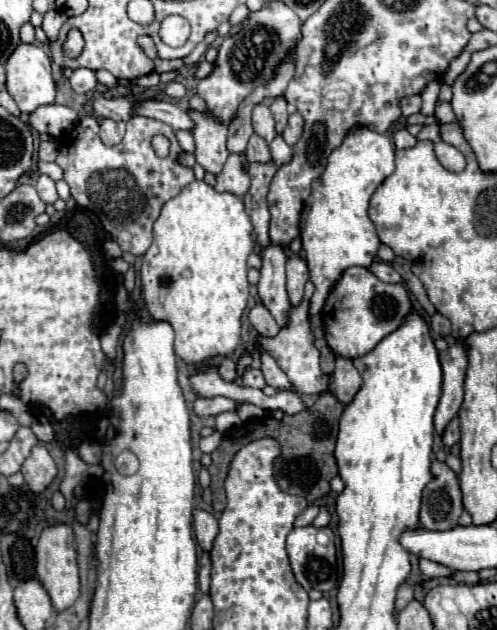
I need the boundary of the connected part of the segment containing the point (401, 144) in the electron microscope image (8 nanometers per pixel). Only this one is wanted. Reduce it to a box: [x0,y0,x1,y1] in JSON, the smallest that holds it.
[393,130,417,148]

